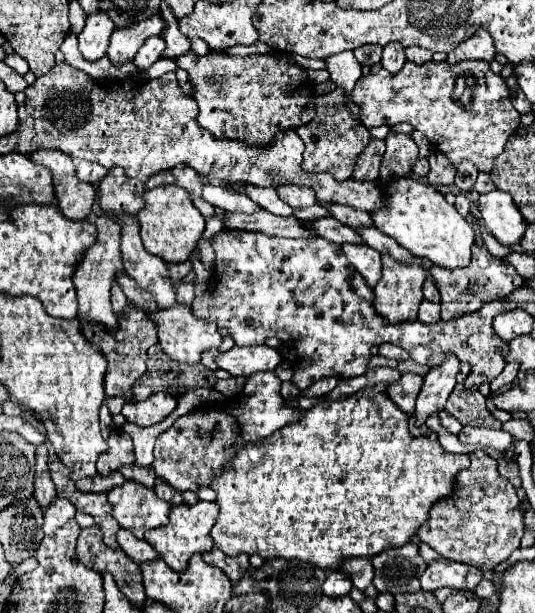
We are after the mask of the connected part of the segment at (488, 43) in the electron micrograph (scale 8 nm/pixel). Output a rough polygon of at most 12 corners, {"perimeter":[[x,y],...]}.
{"perimeter":[[477,31],[447,53],[447,63],[495,59],[493,39]]}

